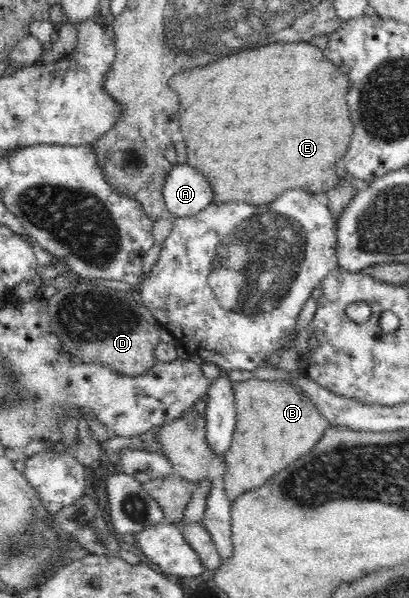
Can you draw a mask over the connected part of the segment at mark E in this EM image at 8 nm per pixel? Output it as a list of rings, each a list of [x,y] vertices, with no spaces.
[[[306,41],[282,42],[282,44],[266,44],[262,48],[256,50],[248,50],[248,52],[240,52],[234,56],[226,56],[218,62],[212,62],[204,68],[194,68],[194,70],[183,71],[176,77],[170,79],[169,87],[179,96],[179,122],[180,130],[184,134],[184,142],[186,142],[187,164],[196,166],[198,172],[202,172],[206,176],[206,180],[210,182],[212,190],[214,190],[213,202],[216,204],[246,202],[246,204],[268,204],[272,200],[276,200],[276,196],[280,196],[284,190],[288,188],[304,188],[306,192],[320,193],[330,191],[336,186],[340,180],[336,175],[336,162],[343,158],[351,141],[353,133],[353,122],[351,114],[348,112],[348,105],[344,96],[350,88],[350,79],[344,69],[338,68],[324,58],[324,52],[320,48],[306,43]]]

